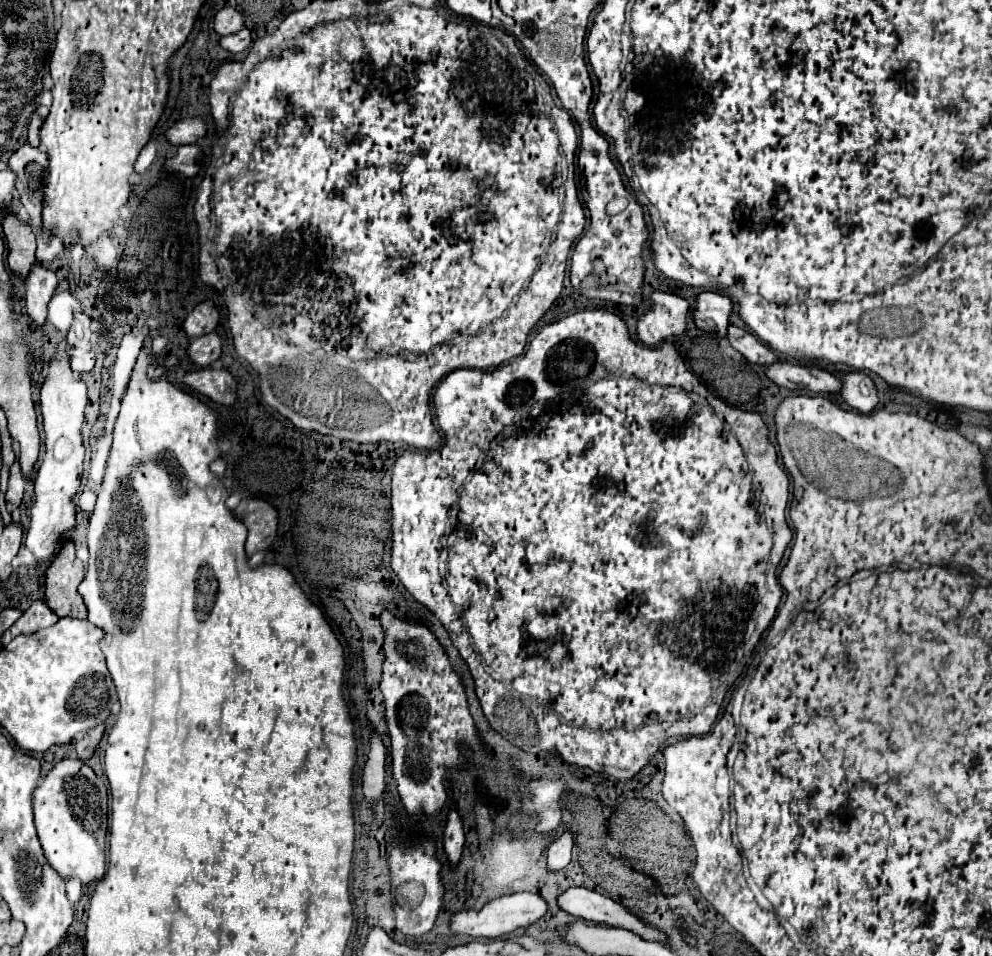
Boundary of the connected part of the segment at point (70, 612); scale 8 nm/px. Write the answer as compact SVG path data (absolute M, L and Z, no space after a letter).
M68 540L52 560L46 572L46 600L58 616L72 616L86 620L88 608L78 594L78 586L84 580L84 564L76 560L74 544Z

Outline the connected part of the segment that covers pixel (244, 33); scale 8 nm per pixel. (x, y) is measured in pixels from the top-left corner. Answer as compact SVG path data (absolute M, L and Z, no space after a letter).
M248 28L240 30L238 34L230 34L230 36L222 38L222 48L230 50L230 52L244 52L250 44L252 44L252 34Z

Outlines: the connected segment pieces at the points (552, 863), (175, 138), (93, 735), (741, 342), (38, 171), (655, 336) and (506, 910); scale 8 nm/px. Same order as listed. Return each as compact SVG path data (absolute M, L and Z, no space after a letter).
M564 832L560 838L556 838L550 846L548 846L548 870L550 872L558 872L564 866L568 866L570 862L570 854L572 854L572 834Z
M184 118L178 120L172 128L168 128L166 138L170 144L182 146L182 144L196 144L196 140L208 136L208 124L204 118Z
M98 724L94 730L88 730L84 736L80 736L76 740L76 754L78 754L80 760L92 758L94 750L98 748L98 744L100 744L100 740L104 736L104 730L106 730L106 726L104 724Z
M730 326L730 330L728 330L728 340L730 340L730 344L732 344L748 362L752 362L752 364L770 366L770 364L774 364L774 362L780 360L764 342L760 342L756 336L752 336L750 332L746 332L744 328Z
M30 144L20 146L10 156L10 168L16 172L16 190L20 192L20 202L32 216L32 226L44 236L50 238L48 232L42 230L42 184L46 176L48 158L42 148L32 148Z
M654 292L650 302L654 308L638 320L638 338L648 346L662 346L672 336L682 336L686 332L688 318L692 316L692 306L666 292Z
M518 892L510 896L500 896L492 902L488 902L480 912L472 910L462 910L452 916L452 932L454 934L468 934L468 936L484 936L484 938L498 938L512 934L518 928L532 926L538 922L544 914L548 912L548 904L542 896L532 894L532 892Z

